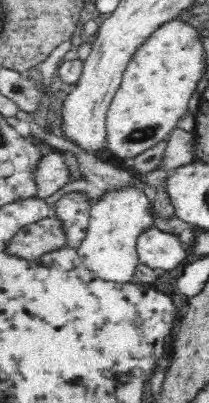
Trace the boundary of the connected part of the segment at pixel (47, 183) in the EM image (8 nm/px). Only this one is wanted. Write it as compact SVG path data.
M56 151L42 159L41 167L38 167L39 199L44 200L46 197L56 193L58 189L62 189L64 185L76 183L76 181L84 181L84 179L88 179L88 174L82 168L79 168L74 173L72 167L62 157L62 152Z

